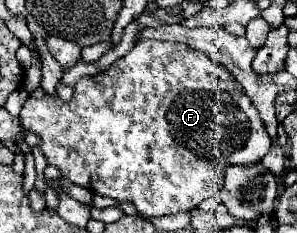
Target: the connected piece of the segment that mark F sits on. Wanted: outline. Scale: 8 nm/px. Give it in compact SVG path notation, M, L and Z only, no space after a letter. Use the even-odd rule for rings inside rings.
M154 39L138 41L134 49L112 63L108 71L82 77L74 85L70 103L62 103L58 97L50 95L44 95L44 99L28 97L20 111L20 123L24 129L42 137L40 149L48 163L62 171L62 177L76 185L90 187L104 197L132 201L146 217L194 209L200 201L208 199L208 193L204 193L206 187L220 189L224 185L226 165L256 163L270 147L270 135L256 107L224 65L214 63L208 55L186 43Z

